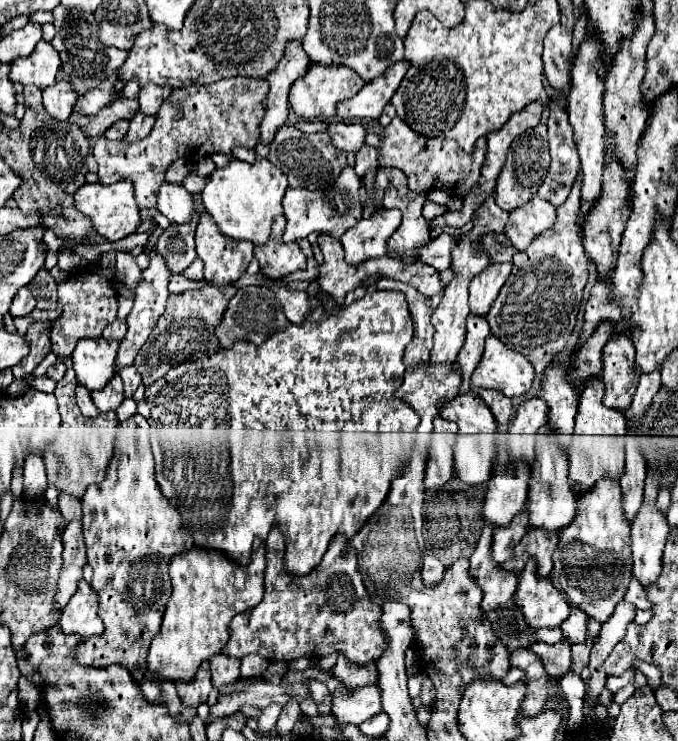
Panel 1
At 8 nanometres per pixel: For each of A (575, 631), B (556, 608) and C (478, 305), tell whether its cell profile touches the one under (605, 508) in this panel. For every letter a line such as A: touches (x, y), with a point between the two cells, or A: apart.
A: touches (582, 610)
B: touches (560, 591)
C: apart

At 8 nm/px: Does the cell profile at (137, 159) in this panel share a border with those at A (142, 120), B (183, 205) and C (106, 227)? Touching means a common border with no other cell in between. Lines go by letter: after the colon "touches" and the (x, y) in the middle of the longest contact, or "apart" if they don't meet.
A: touches (144, 137)
B: touches (158, 193)
C: touches (132, 186)

